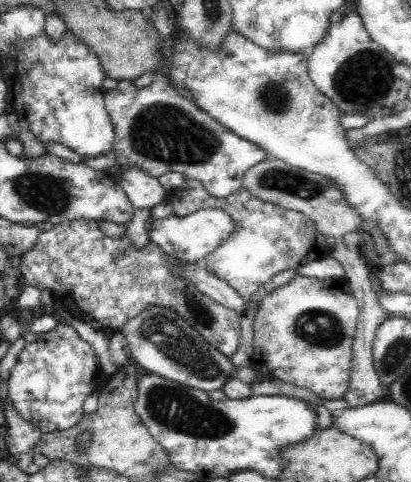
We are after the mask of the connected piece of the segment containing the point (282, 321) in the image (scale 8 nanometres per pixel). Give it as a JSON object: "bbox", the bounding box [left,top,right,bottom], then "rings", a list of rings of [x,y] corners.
{"bbox":[250,276,360,400],"rings":[[[295,276],[286,285],[267,293],[256,310],[252,339],[255,351],[250,357],[255,371],[265,380],[280,379],[310,389],[325,400],[343,399],[349,389],[352,343],[360,315],[357,299],[350,292],[345,293],[340,284],[327,283],[321,278]]]}

